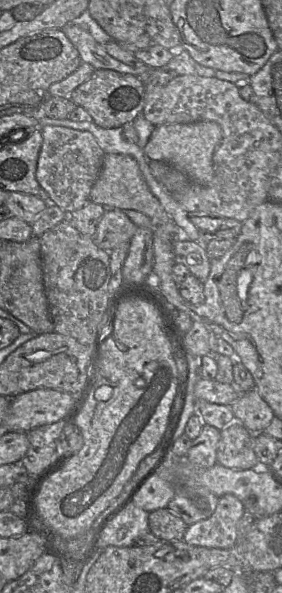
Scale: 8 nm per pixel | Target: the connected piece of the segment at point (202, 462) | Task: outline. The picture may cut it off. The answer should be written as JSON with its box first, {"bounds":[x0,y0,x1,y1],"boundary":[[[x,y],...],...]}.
{"bounds":[187,424,221,468],"boundary":[[[205,424],[200,435],[192,441],[187,459],[195,466],[210,468],[217,463],[217,445],[221,430]]]}

